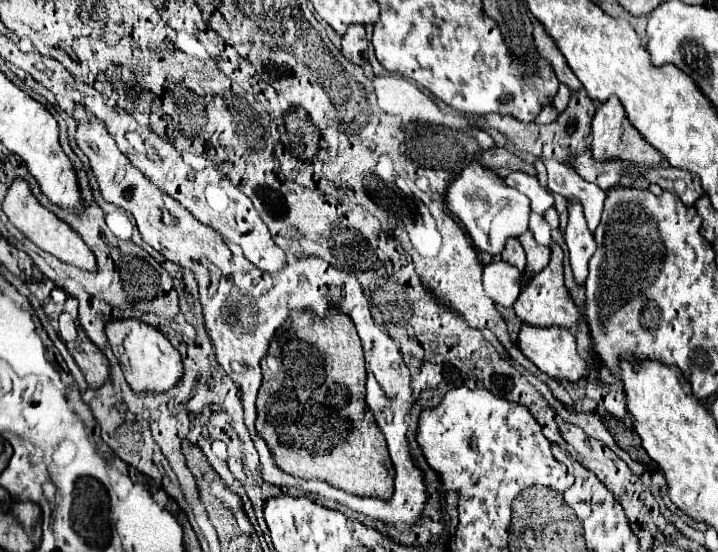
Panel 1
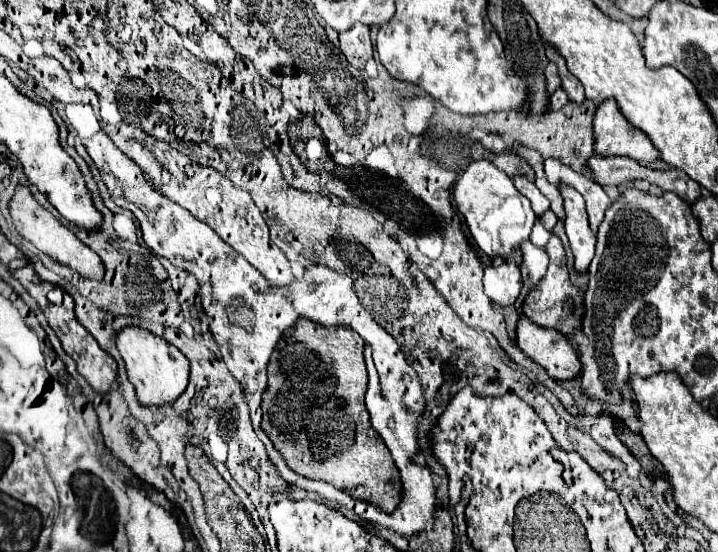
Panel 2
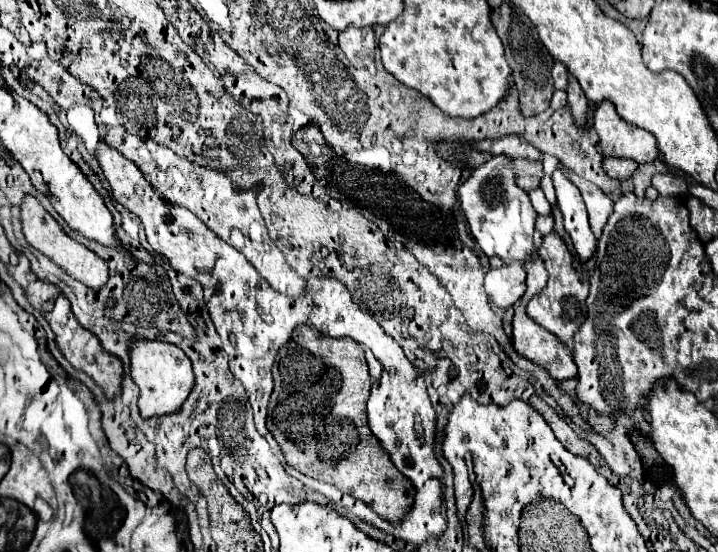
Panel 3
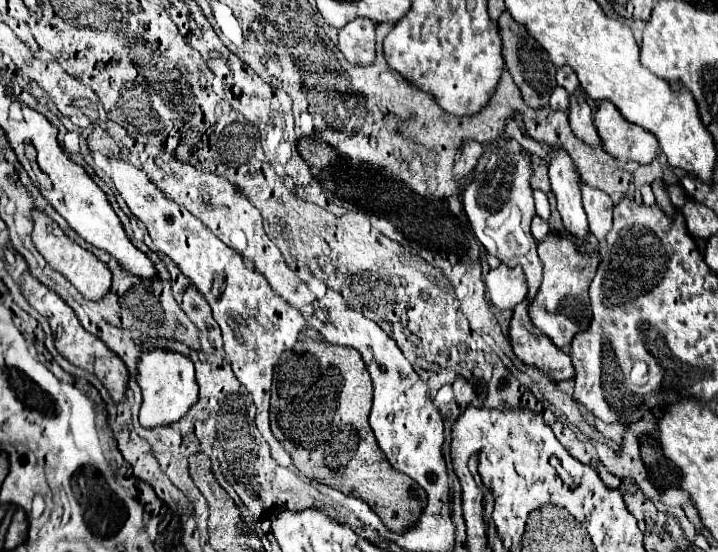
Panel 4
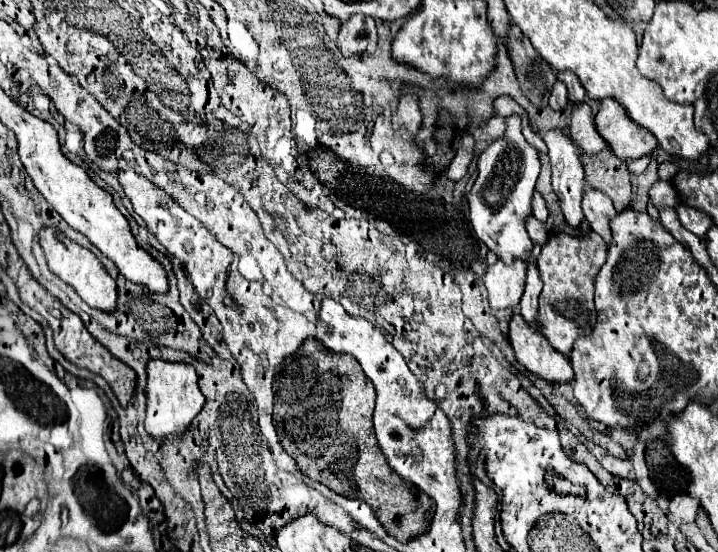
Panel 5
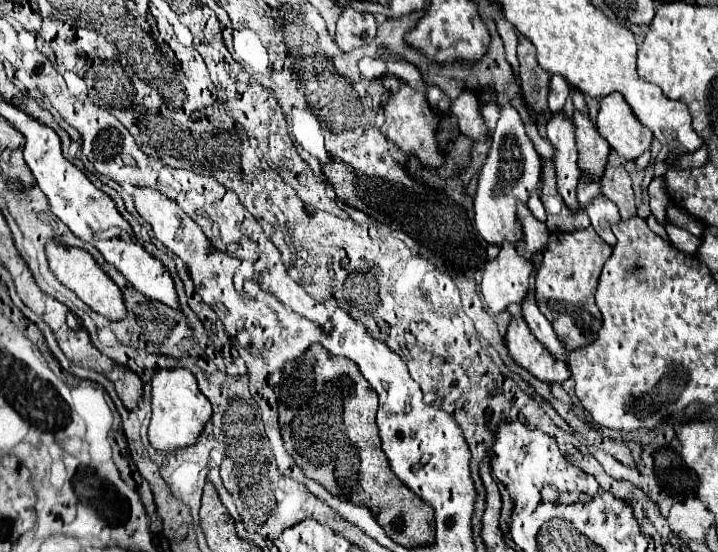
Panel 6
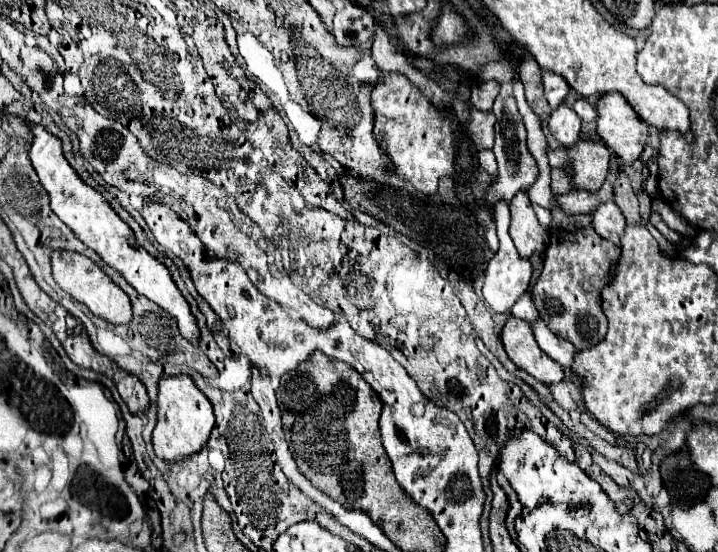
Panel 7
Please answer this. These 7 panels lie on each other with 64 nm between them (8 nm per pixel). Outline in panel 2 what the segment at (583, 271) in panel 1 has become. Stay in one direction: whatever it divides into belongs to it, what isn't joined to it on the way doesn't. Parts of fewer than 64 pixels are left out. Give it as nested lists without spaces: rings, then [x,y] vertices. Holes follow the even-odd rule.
[[[558,186],[558,190],[564,200],[564,212],[566,212],[564,226],[570,240],[570,248],[574,252],[574,266],[578,272],[584,272],[594,258],[594,244],[596,244],[596,236],[588,226],[584,198],[572,186]]]

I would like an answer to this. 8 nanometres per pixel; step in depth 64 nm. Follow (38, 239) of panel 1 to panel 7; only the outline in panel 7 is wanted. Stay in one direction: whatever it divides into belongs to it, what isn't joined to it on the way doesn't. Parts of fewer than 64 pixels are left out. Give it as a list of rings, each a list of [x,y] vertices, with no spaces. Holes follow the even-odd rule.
[[[54,254],[52,256],[52,274],[54,274],[54,280],[58,282],[58,286],[64,292],[68,292],[72,298],[76,298],[78,302],[86,304],[94,316],[98,316],[114,326],[132,322],[132,302],[130,302],[128,294],[122,288],[118,288],[100,270],[100,266],[94,264],[90,258],[80,256],[80,254]]]

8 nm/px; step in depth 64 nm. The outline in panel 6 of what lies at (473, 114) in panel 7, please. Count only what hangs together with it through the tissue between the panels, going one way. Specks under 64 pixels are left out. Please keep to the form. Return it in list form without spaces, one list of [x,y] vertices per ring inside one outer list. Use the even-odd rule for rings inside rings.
[[[496,102],[484,106],[484,108],[480,110],[480,114],[482,114],[482,118],[484,118],[484,124],[488,126],[488,136],[492,136],[495,131],[496,120],[498,120],[498,106],[496,106]]]

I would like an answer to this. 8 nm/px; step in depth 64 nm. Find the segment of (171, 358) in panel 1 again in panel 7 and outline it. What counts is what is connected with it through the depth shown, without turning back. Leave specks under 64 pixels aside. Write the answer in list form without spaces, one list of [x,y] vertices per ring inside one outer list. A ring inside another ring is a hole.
[[[172,376],[160,380],[158,390],[158,424],[152,432],[152,444],[158,458],[166,462],[180,462],[198,454],[212,434],[216,416],[210,400],[196,388],[188,376]]]

